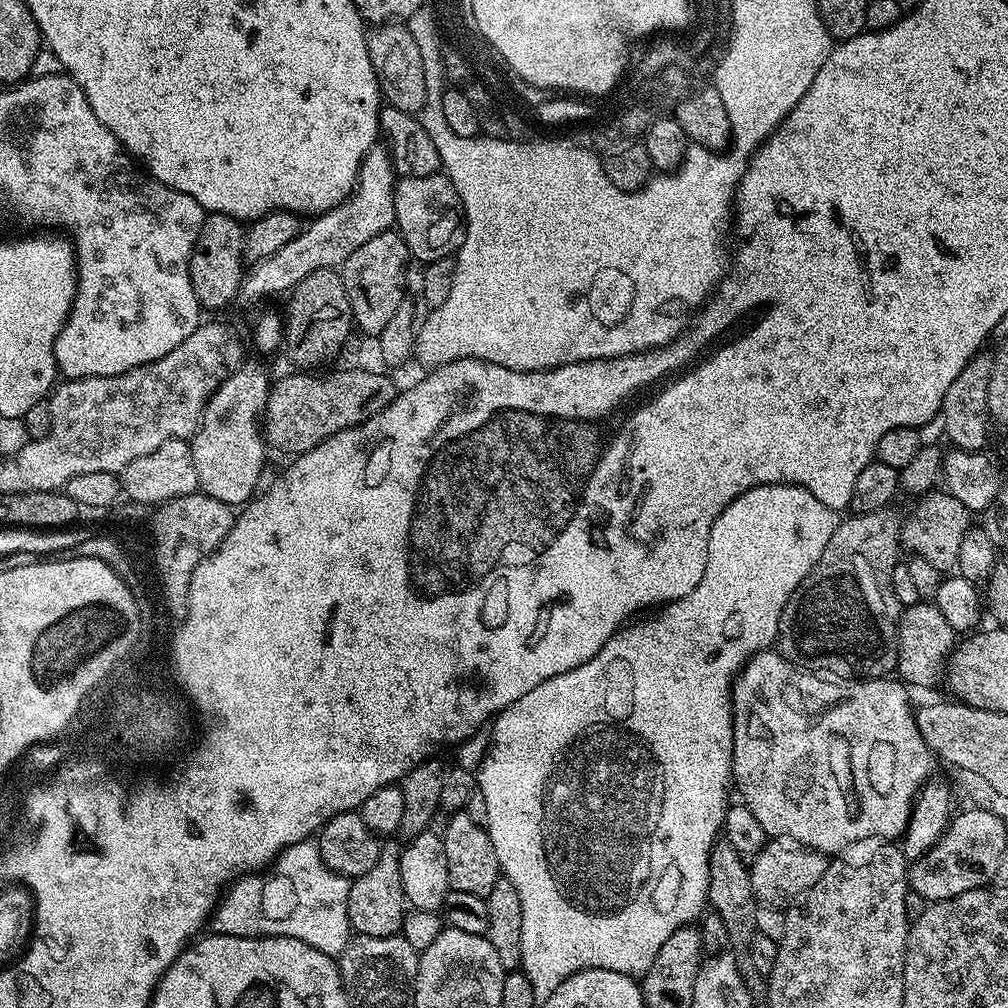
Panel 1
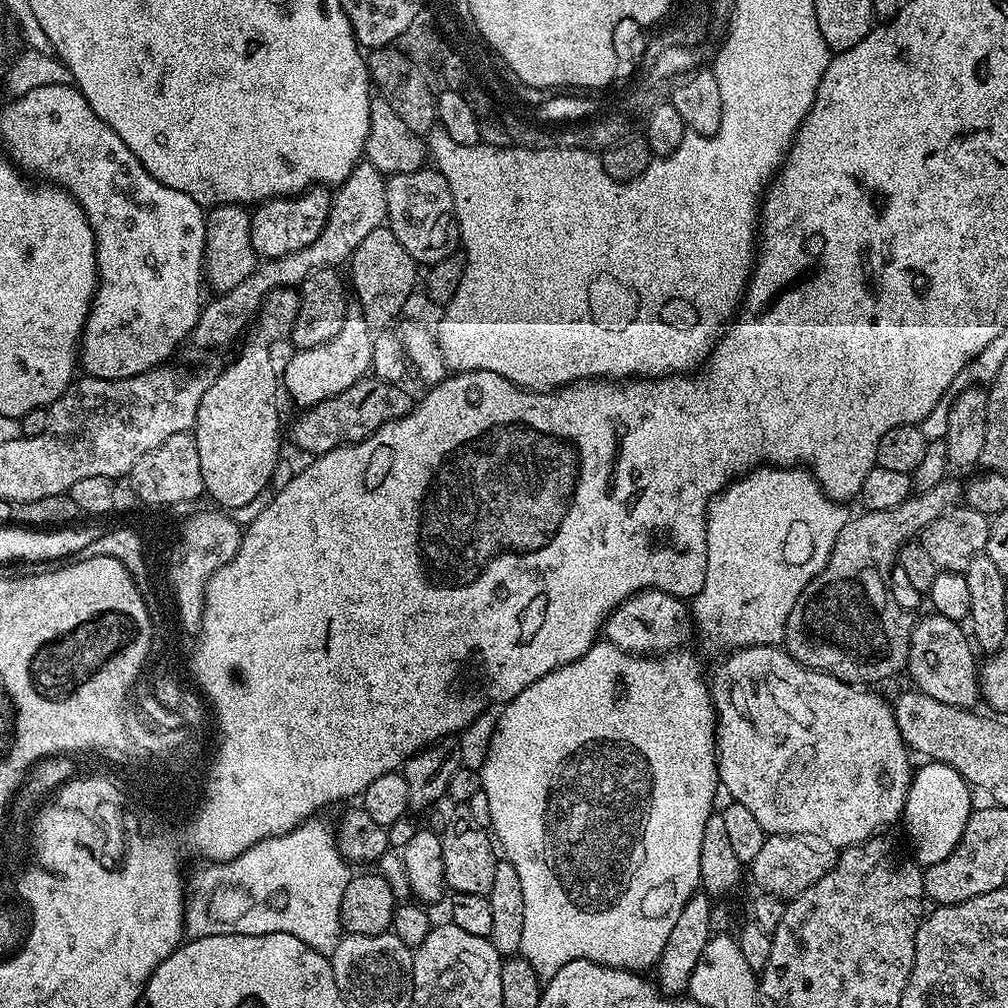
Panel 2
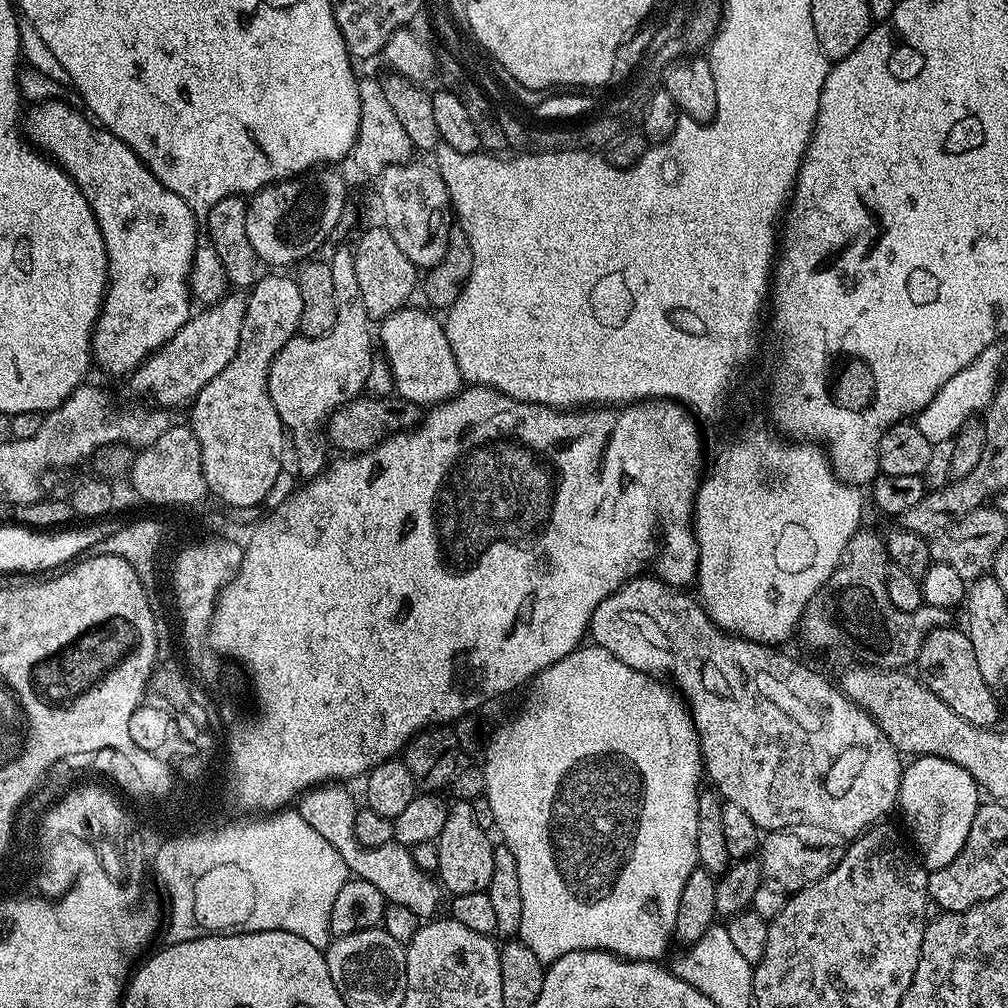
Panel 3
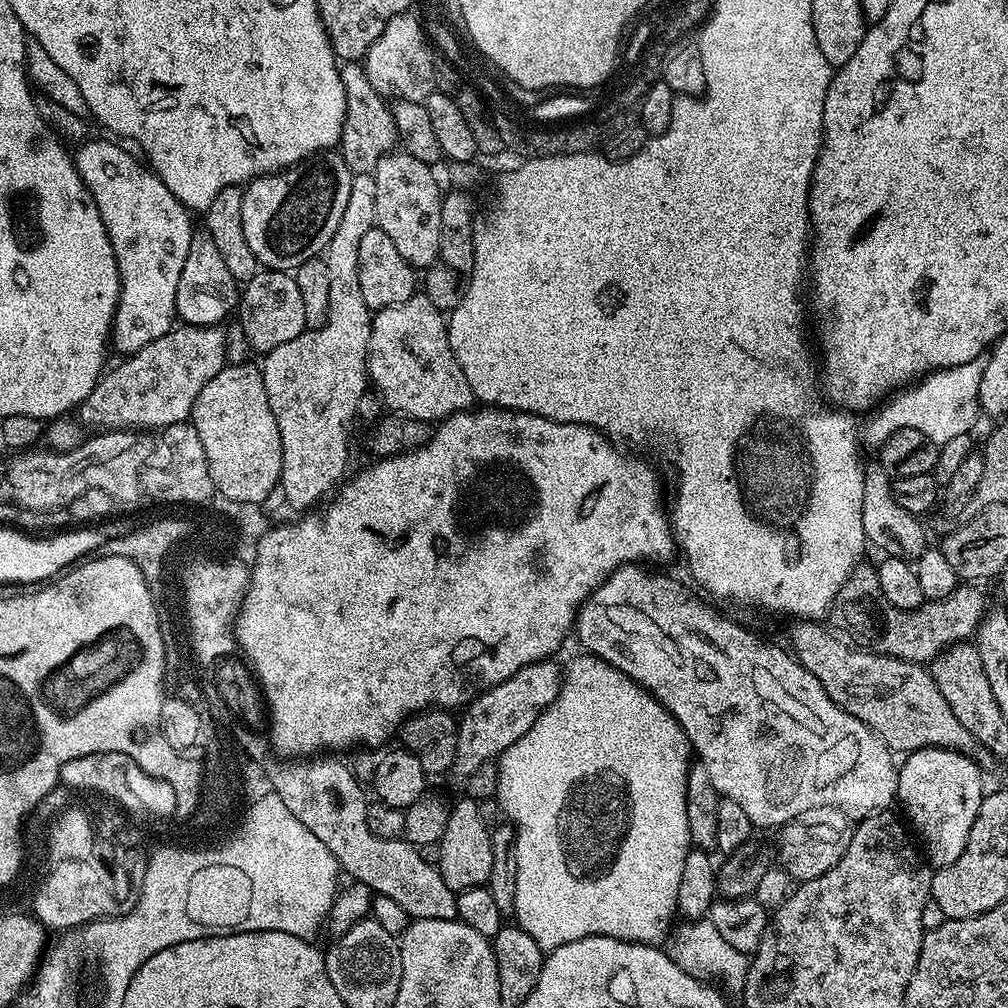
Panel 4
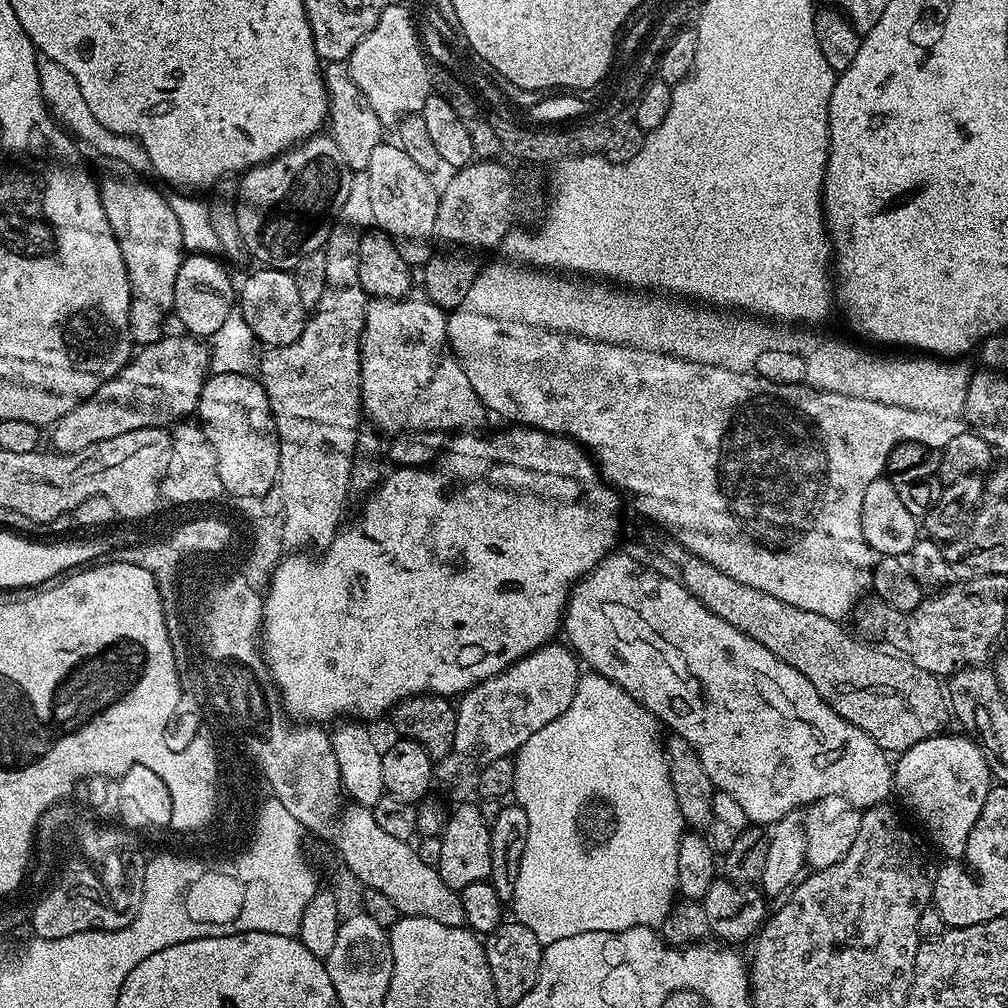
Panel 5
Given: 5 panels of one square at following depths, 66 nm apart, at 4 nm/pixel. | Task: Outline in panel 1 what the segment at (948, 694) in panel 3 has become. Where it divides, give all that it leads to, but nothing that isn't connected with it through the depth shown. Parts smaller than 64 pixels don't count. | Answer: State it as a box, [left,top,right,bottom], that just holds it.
[895,602,958,688]

